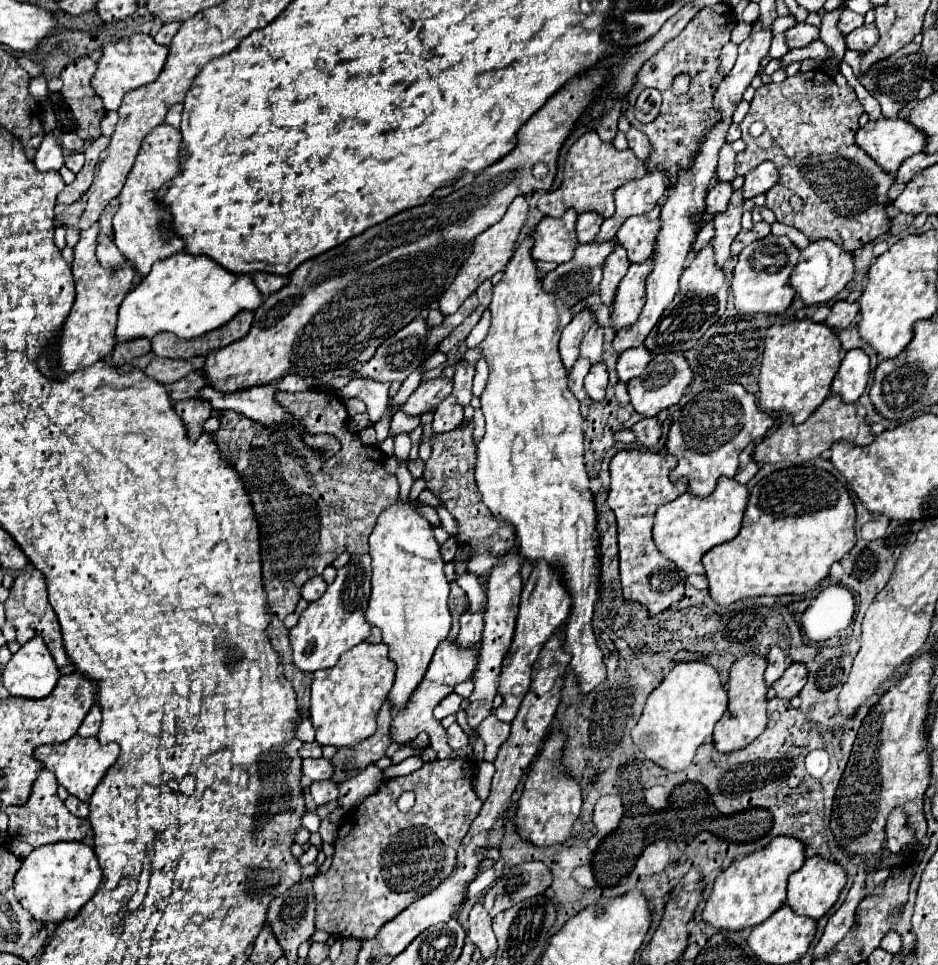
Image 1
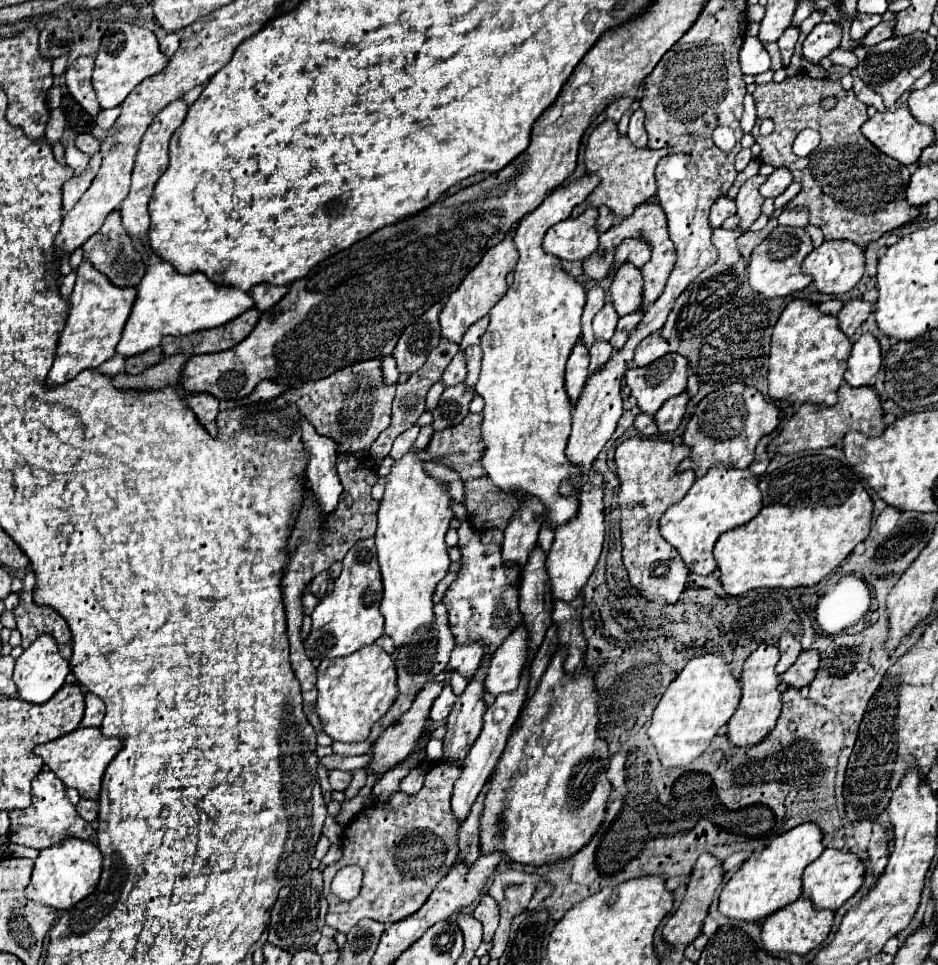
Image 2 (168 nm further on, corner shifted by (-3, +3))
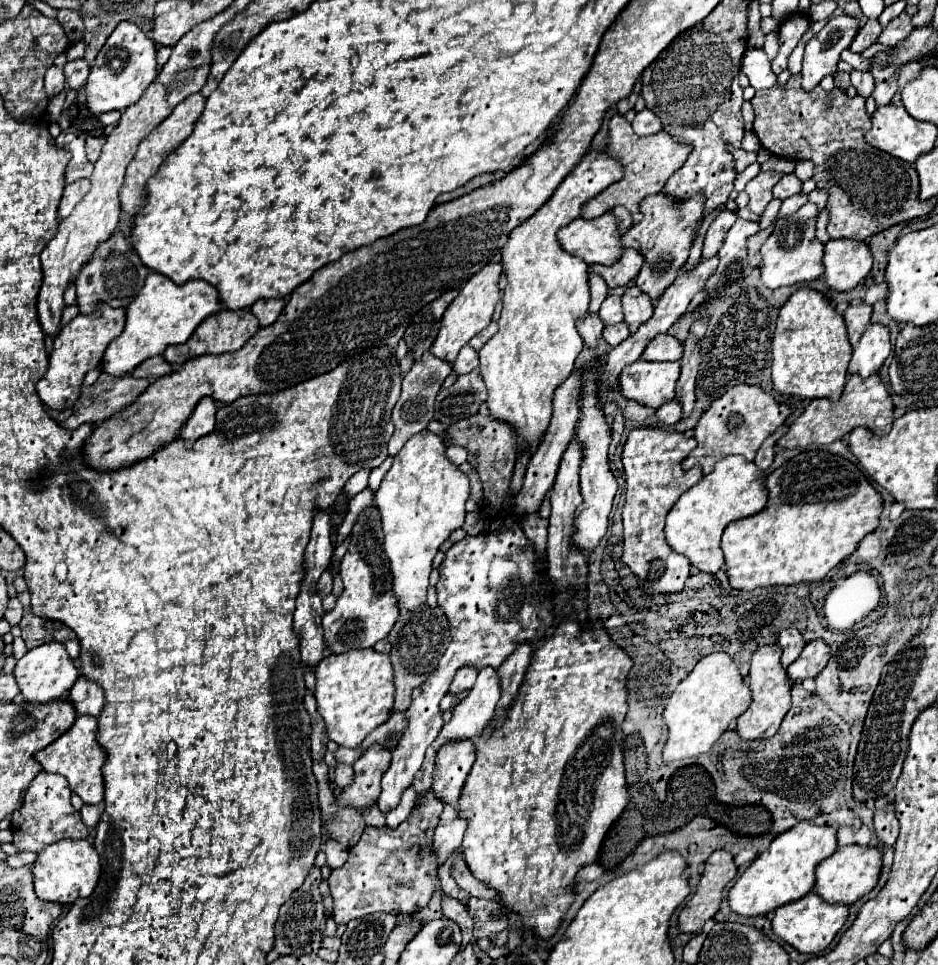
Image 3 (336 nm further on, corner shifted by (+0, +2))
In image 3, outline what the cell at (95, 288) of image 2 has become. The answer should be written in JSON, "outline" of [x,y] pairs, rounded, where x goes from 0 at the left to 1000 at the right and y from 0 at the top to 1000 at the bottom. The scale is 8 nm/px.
{"outline":[[[106,319],[106,323],[97,327],[84,325],[74,338],[69,338],[59,350],[59,359],[54,365],[57,371],[52,371],[52,383],[39,396],[39,408],[44,417],[57,425],[78,423],[86,408],[91,388],[99,381],[106,381],[106,373],[110,371],[114,356],[131,344],[131,338],[133,338],[131,319]]]}

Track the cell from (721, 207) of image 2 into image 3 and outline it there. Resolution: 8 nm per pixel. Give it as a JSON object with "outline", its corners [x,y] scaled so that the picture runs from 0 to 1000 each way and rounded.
{"outline":[[[771,218],[762,228],[760,232],[756,234],[754,238],[754,245],[752,245],[752,253],[749,253],[749,269],[754,267],[760,267],[764,265],[771,249],[773,249],[773,242],[775,242],[775,236],[779,236],[779,232],[786,228],[784,220],[777,220],[777,218]]]}

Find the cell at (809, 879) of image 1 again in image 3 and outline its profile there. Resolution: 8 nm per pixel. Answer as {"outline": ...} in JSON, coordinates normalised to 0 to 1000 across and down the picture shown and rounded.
{"outline":[[[914,875],[894,877],[888,887],[884,887],[882,891],[877,891],[871,897],[871,916],[867,922],[884,937],[899,935],[899,937],[907,939],[909,935],[914,935],[916,931],[926,926],[933,920],[933,916],[937,914],[937,906],[939,906],[939,897],[941,897],[939,889],[941,889],[941,885],[931,877],[914,877]]]}

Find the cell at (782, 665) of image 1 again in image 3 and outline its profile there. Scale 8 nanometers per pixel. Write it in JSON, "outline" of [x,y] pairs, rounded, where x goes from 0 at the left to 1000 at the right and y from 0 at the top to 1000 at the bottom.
{"outline":[[[837,651],[830,657],[830,669],[835,672],[835,680],[833,680],[833,688],[835,692],[839,692],[841,688],[845,688],[850,684],[850,680],[854,678],[854,674],[858,672],[858,663],[854,659],[854,655],[850,651]]]}

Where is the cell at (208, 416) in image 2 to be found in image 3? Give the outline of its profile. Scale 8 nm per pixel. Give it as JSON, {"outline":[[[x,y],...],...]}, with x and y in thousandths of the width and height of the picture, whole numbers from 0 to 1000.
{"outline":[[[216,412],[210,419],[208,427],[204,429],[204,433],[199,435],[199,439],[193,446],[193,456],[197,458],[199,464],[204,464],[210,454],[227,448],[227,444],[229,444],[229,427],[231,427],[231,423],[229,423],[229,417],[225,412]]]}

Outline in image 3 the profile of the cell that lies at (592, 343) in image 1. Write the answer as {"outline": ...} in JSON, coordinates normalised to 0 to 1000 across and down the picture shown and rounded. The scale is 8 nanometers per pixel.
{"outline":[[[651,305],[651,307],[647,307],[647,309],[645,309],[645,313],[641,315],[639,327],[641,327],[641,332],[645,334],[645,338],[662,334],[662,332],[664,332],[664,319],[662,319],[662,307],[658,307],[658,305]]]}

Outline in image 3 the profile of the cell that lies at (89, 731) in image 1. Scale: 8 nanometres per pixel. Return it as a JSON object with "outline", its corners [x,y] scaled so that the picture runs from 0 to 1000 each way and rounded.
{"outline":[[[84,701],[76,715],[76,725],[82,736],[82,740],[95,740],[95,742],[106,742],[110,736],[110,713],[101,709],[99,705],[93,705],[91,701]]]}

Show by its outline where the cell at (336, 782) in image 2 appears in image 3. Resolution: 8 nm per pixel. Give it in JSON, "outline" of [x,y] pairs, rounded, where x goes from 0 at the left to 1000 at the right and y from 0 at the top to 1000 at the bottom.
{"outline":[[[361,792],[357,796],[357,812],[361,817],[368,817],[376,810],[376,794],[368,794],[368,792]]]}

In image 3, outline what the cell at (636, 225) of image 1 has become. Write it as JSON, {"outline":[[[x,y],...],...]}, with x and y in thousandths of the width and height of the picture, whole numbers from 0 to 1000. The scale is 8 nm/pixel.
{"outline":[[[666,257],[664,267],[658,274],[654,274],[654,276],[634,274],[634,276],[628,276],[628,280],[643,286],[649,298],[660,298],[660,296],[668,296],[673,290],[679,288],[683,274],[686,274],[686,265],[675,257]]]}

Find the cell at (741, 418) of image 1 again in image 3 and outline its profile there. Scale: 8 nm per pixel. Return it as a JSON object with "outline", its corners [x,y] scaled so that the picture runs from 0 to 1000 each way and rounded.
{"outline":[[[784,400],[775,404],[769,412],[760,415],[758,423],[747,431],[745,439],[741,441],[741,456],[745,458],[743,464],[728,477],[728,485],[735,487],[737,483],[747,483],[749,491],[756,491],[764,477],[777,470],[790,470],[796,477],[803,477],[809,462],[818,452],[822,452],[843,429],[839,419],[830,419],[822,408],[813,406],[809,400]]]}

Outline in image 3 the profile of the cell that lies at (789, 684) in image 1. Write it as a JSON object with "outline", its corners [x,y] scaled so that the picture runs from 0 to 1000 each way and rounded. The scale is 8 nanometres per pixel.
{"outline":[[[867,663],[856,672],[854,680],[839,692],[839,698],[845,707],[867,703],[882,690],[884,682],[886,682],[886,672],[877,663]]]}

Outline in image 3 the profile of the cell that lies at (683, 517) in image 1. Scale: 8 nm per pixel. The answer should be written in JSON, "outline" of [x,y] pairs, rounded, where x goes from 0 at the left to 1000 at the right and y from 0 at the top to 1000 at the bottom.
{"outline":[[[775,473],[762,481],[762,487],[745,502],[735,506],[711,533],[711,562],[713,566],[732,576],[747,593],[762,595],[769,591],[773,576],[769,570],[769,553],[781,539],[790,539],[811,531],[818,522],[820,508],[816,504],[816,489],[792,473]]]}

